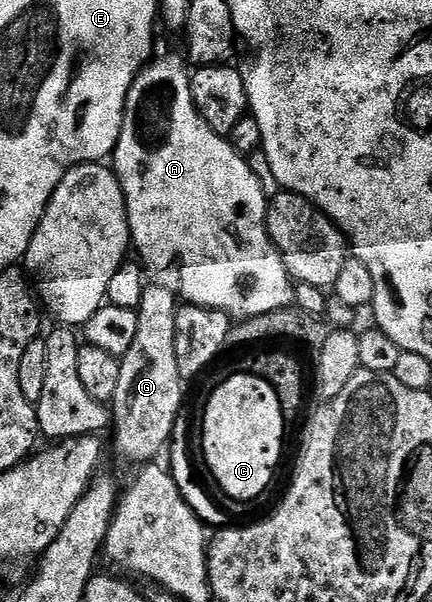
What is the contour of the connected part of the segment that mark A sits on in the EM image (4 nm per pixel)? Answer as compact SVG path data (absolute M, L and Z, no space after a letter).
M155 55L153 59L143 67L142 71L138 73L138 76L134 80L134 84L130 87L130 93L126 99L127 113L134 114L134 112L140 111L141 108L149 102L150 95L152 95L157 88L162 88L165 84L170 84L170 117L166 120L166 137L163 138L162 145L160 145L159 148L149 148L149 146L142 141L141 130L138 129L133 122L123 124L120 138L114 144L112 167L124 192L126 218L128 220L128 226L130 227L130 243L133 251L135 253L138 251L139 257L137 256L137 259L141 261L147 269L166 268L173 260L178 260L179 285L177 284L177 287L180 289L181 299L185 301L187 305L194 305L200 308L215 308L217 311L226 312L227 315L235 321L247 320L256 314L268 314L272 310L291 307L291 305L295 303L296 284L295 281L290 279L290 271L284 266L282 256L276 250L276 246L273 242L270 241L270 235L266 229L266 206L268 198L262 189L262 179L250 169L249 159L235 150L227 137L216 134L216 130L212 130L212 126L208 126L208 122L204 122L204 118L196 110L194 99L192 98L187 61L183 59L181 55L179 56L180 57L157 57L157 55Z

